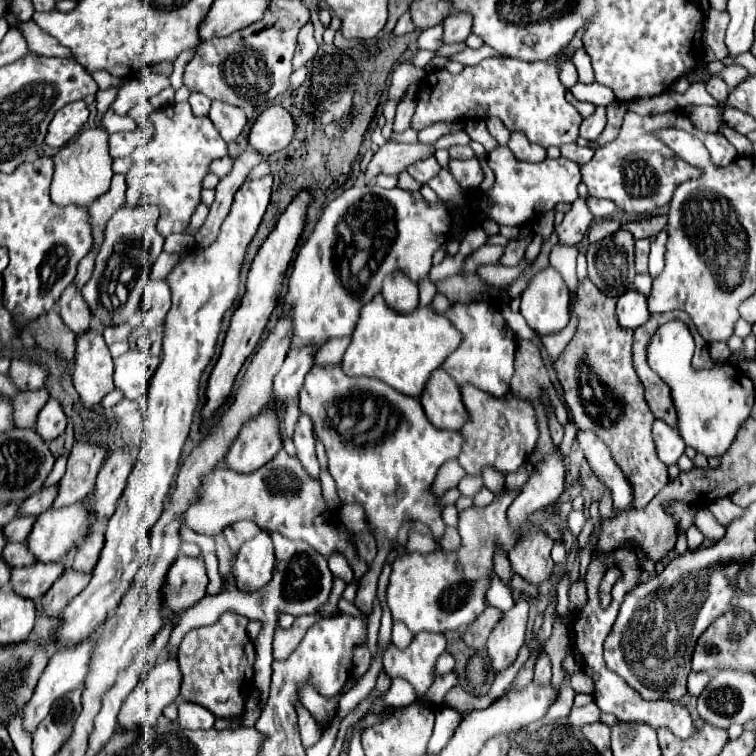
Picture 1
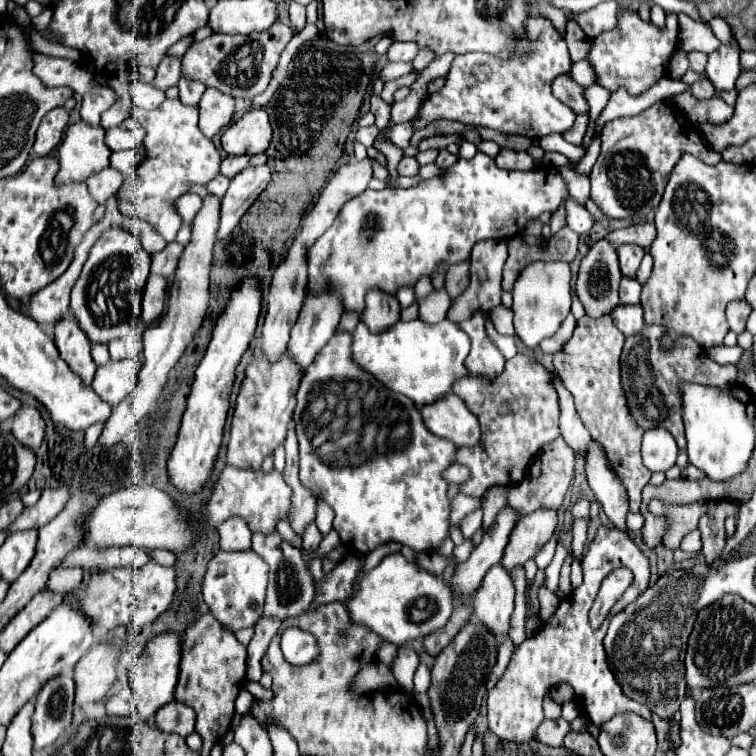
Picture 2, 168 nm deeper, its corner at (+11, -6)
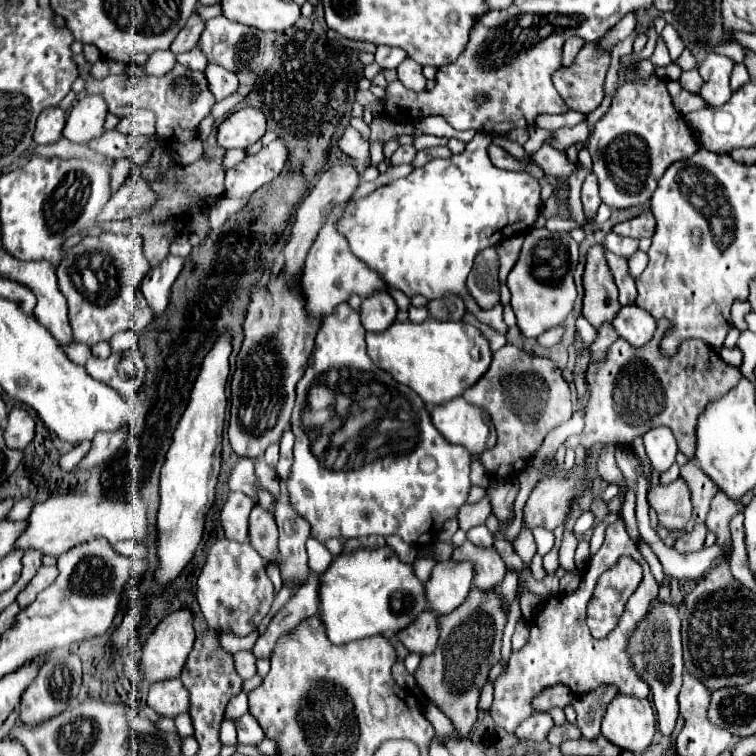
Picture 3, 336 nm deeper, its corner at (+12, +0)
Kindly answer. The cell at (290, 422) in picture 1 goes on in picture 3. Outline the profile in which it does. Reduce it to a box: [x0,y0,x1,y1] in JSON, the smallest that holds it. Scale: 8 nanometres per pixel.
[256,460,280,498]

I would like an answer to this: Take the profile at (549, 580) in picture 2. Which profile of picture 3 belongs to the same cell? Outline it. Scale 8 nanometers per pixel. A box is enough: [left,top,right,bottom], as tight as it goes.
[574,510,596,534]

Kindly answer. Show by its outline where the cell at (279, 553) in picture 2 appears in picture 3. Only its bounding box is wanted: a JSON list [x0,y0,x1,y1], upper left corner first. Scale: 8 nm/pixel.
[250,504,278,560]

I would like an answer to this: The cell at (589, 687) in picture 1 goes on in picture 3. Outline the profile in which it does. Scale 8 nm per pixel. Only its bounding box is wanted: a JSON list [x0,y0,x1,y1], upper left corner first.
[532,686,572,712]

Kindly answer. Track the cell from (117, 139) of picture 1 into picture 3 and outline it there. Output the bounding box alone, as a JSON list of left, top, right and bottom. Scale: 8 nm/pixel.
[116,110,156,136]

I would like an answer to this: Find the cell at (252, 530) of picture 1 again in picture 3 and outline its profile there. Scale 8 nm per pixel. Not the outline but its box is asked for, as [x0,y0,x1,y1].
[220,492,254,542]

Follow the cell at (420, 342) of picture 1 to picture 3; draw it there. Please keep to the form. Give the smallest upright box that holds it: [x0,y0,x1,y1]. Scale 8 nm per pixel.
[366,318,492,408]

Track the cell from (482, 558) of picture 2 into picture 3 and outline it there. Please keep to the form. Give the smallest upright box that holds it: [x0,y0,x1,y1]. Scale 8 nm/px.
[424,560,472,616]

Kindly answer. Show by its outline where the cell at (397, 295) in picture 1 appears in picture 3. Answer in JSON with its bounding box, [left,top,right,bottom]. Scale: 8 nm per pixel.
[362,292,398,332]

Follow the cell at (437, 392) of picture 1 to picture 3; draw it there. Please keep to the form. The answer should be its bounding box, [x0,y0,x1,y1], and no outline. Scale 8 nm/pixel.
[432,398,496,456]

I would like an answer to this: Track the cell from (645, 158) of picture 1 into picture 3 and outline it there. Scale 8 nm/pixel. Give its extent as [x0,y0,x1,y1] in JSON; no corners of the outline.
[588,76,698,208]

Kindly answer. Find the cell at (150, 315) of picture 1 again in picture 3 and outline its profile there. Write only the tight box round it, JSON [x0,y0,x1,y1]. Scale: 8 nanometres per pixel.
[142,256,184,316]

